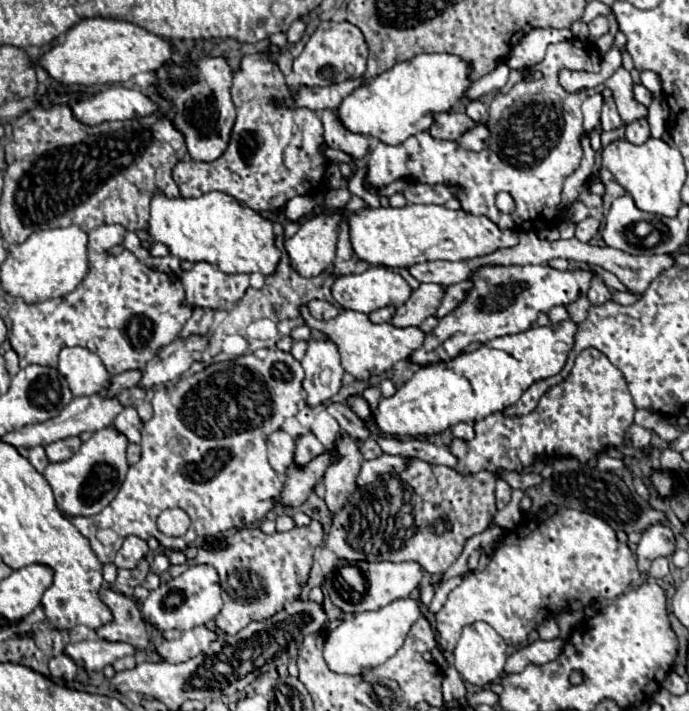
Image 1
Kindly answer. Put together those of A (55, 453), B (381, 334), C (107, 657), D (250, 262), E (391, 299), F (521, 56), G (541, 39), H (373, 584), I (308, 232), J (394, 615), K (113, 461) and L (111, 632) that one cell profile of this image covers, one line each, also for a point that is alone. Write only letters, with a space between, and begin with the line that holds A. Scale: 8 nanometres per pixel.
A
B
C
D
E
F G
H
I
J
K
L

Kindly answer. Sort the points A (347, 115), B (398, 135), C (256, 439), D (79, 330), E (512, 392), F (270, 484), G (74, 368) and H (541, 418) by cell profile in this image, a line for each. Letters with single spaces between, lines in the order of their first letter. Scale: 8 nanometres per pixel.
A B
C F
D
E
G
H

